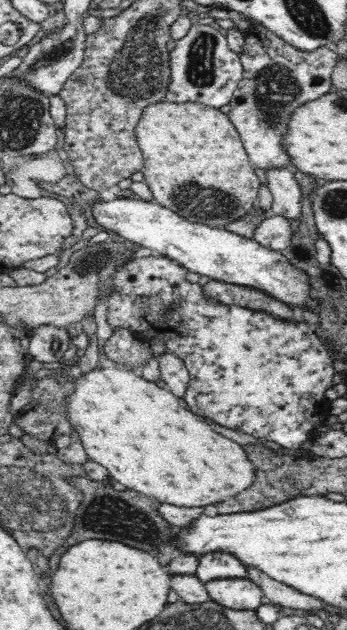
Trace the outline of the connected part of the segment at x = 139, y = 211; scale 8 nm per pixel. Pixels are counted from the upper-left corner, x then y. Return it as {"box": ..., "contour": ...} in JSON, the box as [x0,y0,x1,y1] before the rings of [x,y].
{"box":[90,195,312,308],"contour":[[[118,195],[112,200],[100,198],[100,200],[92,202],[90,209],[92,209],[94,221],[100,227],[126,240],[130,240],[130,242],[136,244],[138,249],[142,249],[143,252],[166,256],[186,267],[188,271],[196,272],[200,275],[204,274],[204,276],[209,276],[220,282],[263,290],[294,308],[298,306],[306,307],[312,304],[310,298],[308,298],[308,290],[310,290],[308,273],[292,266],[281,251],[276,252],[267,249],[265,246],[258,244],[254,239],[233,234],[220,227],[214,228],[201,223],[190,222],[189,219],[185,219],[179,214],[172,212],[169,208],[156,203],[154,200],[146,201],[138,197],[126,198],[125,196]]]}

